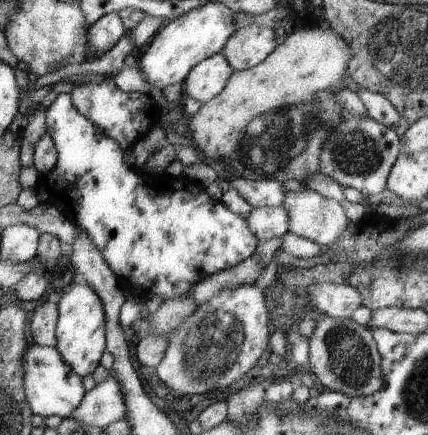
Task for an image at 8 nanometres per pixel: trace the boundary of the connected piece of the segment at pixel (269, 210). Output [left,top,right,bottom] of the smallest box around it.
[245,207,289,242]

